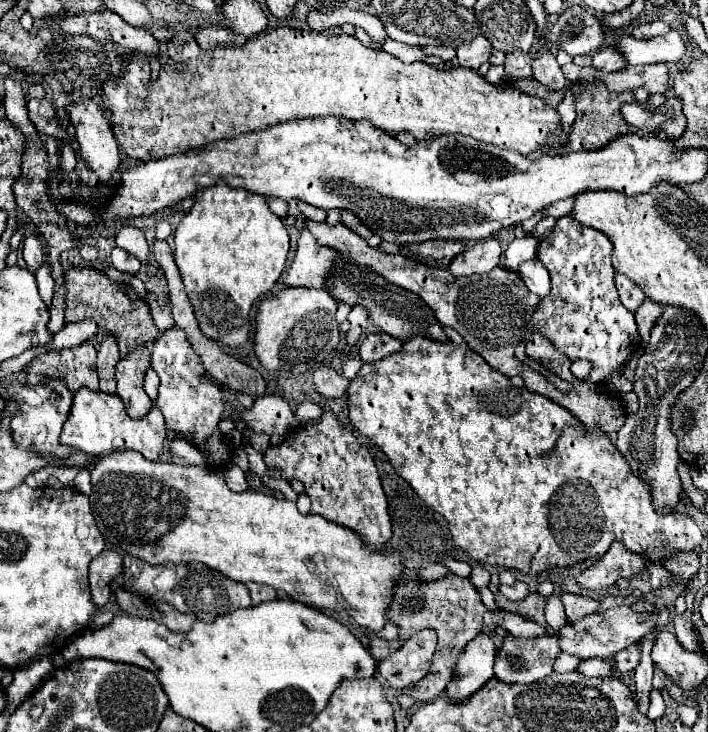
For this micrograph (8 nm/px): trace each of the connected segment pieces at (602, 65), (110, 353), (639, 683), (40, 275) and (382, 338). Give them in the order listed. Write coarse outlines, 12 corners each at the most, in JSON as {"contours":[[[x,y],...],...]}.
{"contours":[[[613,47],[593,55],[593,67],[605,73],[627,67]],[[117,339],[99,345],[97,373],[101,391],[115,393]],[[655,633],[639,641],[641,659],[635,667],[635,687],[641,713],[649,709],[653,679],[651,661]],[[43,263],[35,273],[41,299],[51,307],[53,277]],[[379,331],[359,345],[363,361],[377,361],[401,349],[401,341]]]}

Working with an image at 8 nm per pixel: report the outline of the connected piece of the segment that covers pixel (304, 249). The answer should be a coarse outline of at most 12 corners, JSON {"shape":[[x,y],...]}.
{"shape":[[303,229],[283,285],[321,289],[345,255]]}

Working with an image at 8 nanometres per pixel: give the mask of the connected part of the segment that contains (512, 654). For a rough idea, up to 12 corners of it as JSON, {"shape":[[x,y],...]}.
{"shape":[[507,637],[495,657],[503,683],[553,673],[559,637]]}

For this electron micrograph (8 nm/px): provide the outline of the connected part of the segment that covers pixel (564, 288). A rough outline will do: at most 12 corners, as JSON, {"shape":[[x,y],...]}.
{"shape":[[569,215],[537,247],[531,319],[601,383],[639,347],[611,241]]}

